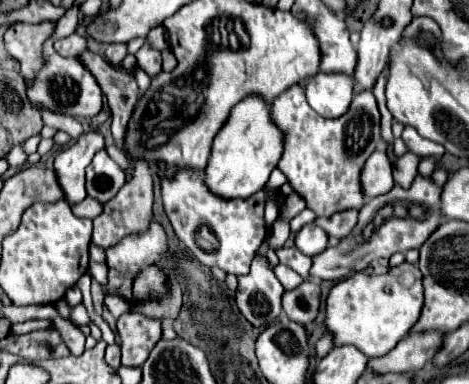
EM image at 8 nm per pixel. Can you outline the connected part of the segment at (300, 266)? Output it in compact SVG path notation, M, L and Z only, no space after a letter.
M283 247L275 251L281 264L288 265L301 275L303 279L308 280L310 277L308 271L311 268L312 261L310 257L299 252L301 251L299 251L296 247Z

